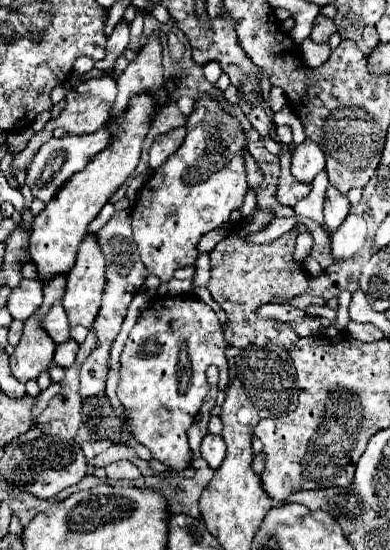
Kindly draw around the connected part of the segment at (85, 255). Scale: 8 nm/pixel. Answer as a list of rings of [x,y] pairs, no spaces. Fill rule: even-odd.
[[[87,234],[87,238],[79,246],[75,266],[67,274],[67,290],[63,296],[63,306],[71,326],[75,324],[81,324],[85,328],[93,326],[95,314],[99,312],[101,298],[103,298],[103,284],[105,284],[105,258],[103,258],[103,252],[99,252],[99,242],[95,234]]]

